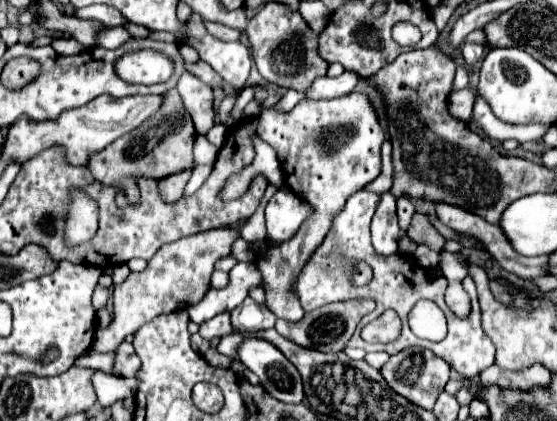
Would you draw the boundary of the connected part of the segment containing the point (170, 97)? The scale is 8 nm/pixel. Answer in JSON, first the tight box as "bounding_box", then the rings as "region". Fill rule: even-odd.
{"bounding_box":[89,90,195,202],"region":[[[167,90],[163,94],[163,104],[153,118],[147,118],[137,130],[123,134],[115,142],[111,142],[105,150],[95,154],[89,162],[89,170],[93,178],[107,186],[117,186],[123,190],[127,202],[139,202],[139,178],[165,178],[169,174],[177,174],[183,170],[195,168],[193,162],[193,142],[195,142],[195,126],[191,116],[185,112],[183,102],[177,90]]]}

